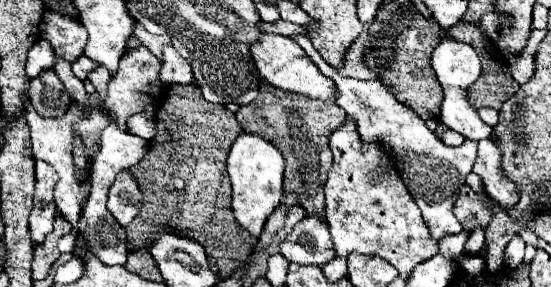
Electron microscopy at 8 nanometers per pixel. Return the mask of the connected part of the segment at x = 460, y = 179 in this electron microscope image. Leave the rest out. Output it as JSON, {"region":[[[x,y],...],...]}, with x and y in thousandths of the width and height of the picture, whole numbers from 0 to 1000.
{"region":[[[581,188],[570,202],[570,216],[588,265],[606,279],[613,307],[613,369],[624,376],[628,397],[646,418],[657,502],[664,516],[697,516],[711,544],[719,592],[726,599],[726,620],[733,627],[740,669],[751,683],[759,725],[766,732],[766,760],[780,794],[780,822],[795,836],[806,815],[838,808],[835,774],[820,746],[820,718],[828,704],[835,648],[842,641],[842,620],[857,599],[868,495],[842,488],[838,509],[809,509],[784,474],[784,453],[777,453],[770,418],[762,418],[751,390],[730,369],[719,348],[719,334],[708,314],[701,314],[701,300],[686,279],[624,272],[603,230],[595,230]]]}

